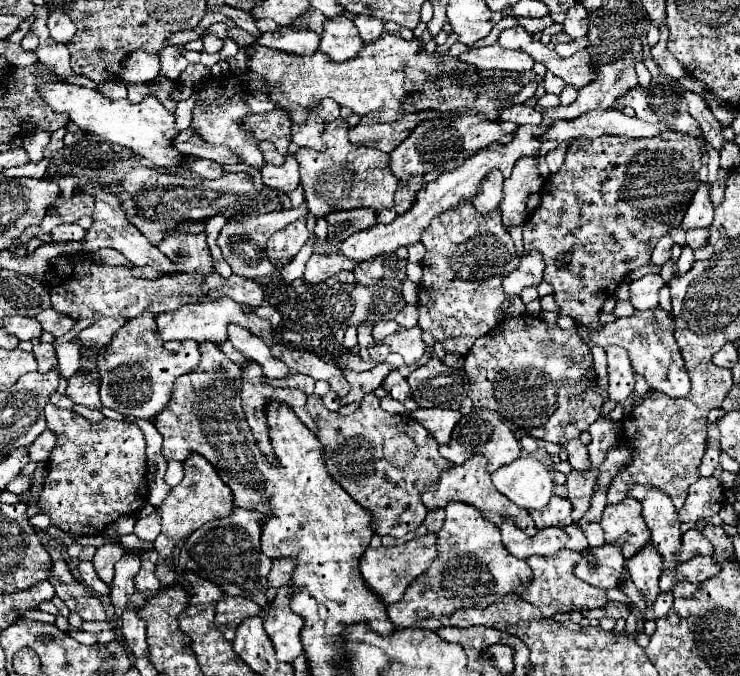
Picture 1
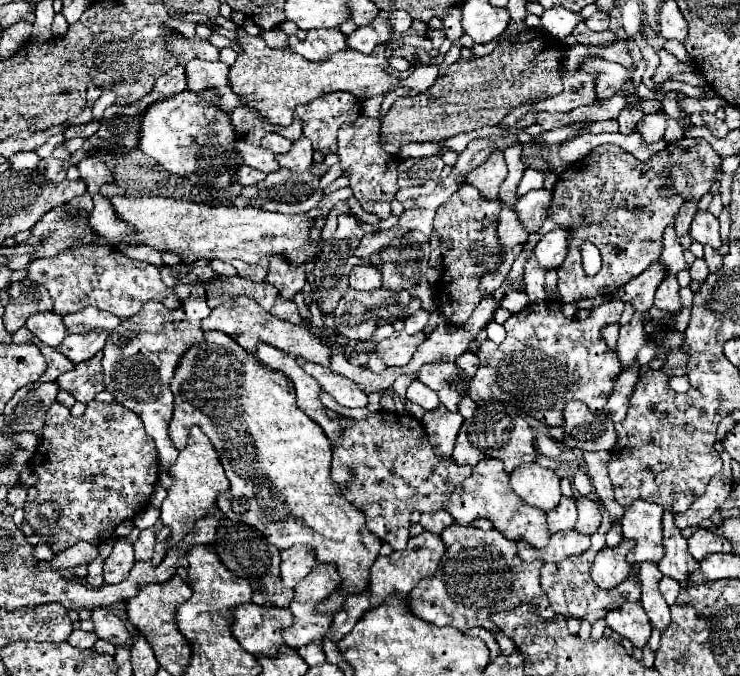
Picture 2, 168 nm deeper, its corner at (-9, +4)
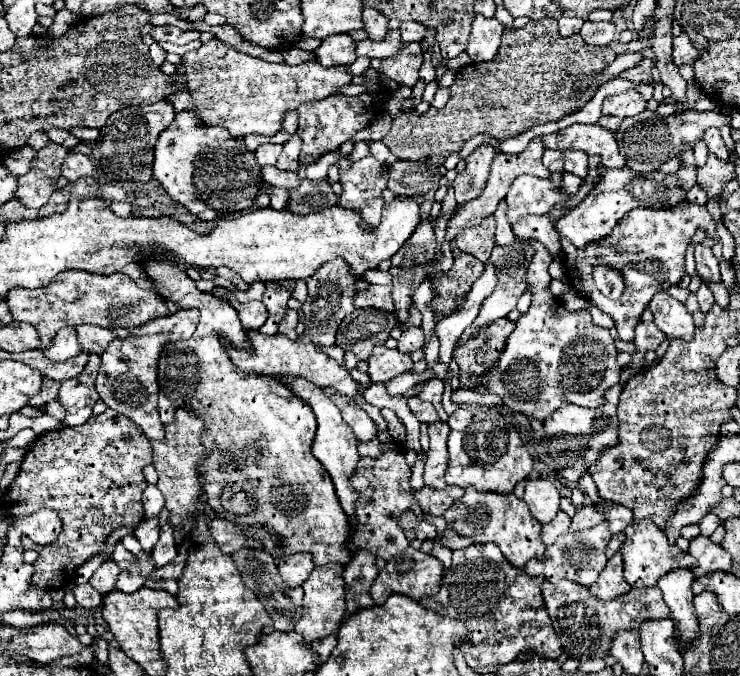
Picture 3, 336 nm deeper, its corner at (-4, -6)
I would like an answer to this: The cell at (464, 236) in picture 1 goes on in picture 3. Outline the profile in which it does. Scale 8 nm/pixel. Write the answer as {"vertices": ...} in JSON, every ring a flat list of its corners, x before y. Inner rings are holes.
{"vertices":[[490,216,488,220,484,220,478,228,466,228,458,234,456,244,462,252,472,254,474,258,486,262,490,258,492,248,496,246,494,242,494,232,496,232,496,222]]}

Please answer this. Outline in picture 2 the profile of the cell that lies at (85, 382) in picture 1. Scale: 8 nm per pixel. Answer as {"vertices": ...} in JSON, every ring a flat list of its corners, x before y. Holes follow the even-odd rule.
{"vertices":[[95,354,91,360,77,364,73,370,61,374,57,384,61,390,67,390,79,402,91,402,99,392,105,390,103,384,103,368,101,368,103,354]]}

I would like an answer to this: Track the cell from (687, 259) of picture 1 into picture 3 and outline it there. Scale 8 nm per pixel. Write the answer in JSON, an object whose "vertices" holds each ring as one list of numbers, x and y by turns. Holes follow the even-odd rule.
{"vertices":[[702,284,700,290,696,292,696,296,698,296,698,302,700,302,700,312,704,312,704,314,710,312,712,306,714,306,714,296,712,296,710,288,706,284]]}

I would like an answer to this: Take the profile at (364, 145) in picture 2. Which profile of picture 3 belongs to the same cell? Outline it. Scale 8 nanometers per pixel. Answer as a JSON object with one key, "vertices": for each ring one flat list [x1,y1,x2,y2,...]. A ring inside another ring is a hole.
{"vertices":[[342,156,338,166,342,184,338,206,360,212,368,224,376,226,384,208,380,194,388,182,388,168,374,156,366,156,358,162,350,162,348,156]]}

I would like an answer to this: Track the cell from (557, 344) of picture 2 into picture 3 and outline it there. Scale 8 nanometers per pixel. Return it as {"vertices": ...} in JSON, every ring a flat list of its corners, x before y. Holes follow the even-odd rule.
{"vertices":[[534,242,536,256,528,266,528,288,532,290,532,304,526,314,516,320,514,332,508,336,508,344,498,364,484,374,486,390,498,394,508,408,526,416,544,420,562,402,572,402,586,408,600,408,604,404,604,392,620,382,620,370,616,364,618,348,610,332,592,322,588,310,568,312,552,292,548,266,552,256,548,250]]}

